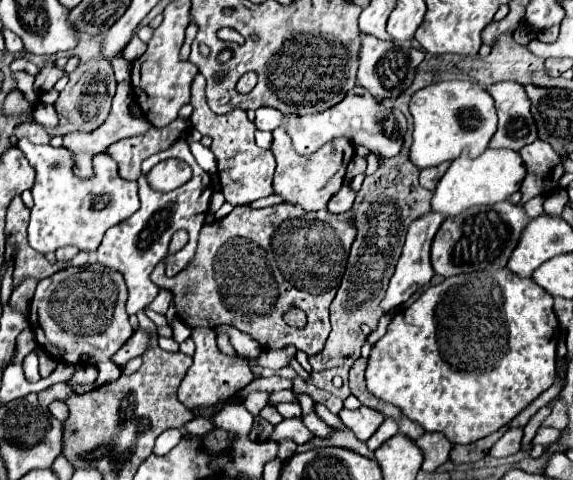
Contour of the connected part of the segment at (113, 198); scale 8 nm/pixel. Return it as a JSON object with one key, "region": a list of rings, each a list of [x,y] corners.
{"region":[[[28,139],[18,141],[20,151],[36,169],[36,185],[32,187],[34,207],[28,225],[28,243],[38,253],[54,253],[60,247],[76,245],[80,251],[96,251],[104,233],[116,223],[128,219],[138,207],[138,183],[118,175],[116,161],[106,153],[92,159],[94,175],[80,179],[74,175],[74,157],[64,147],[34,145]]]}

